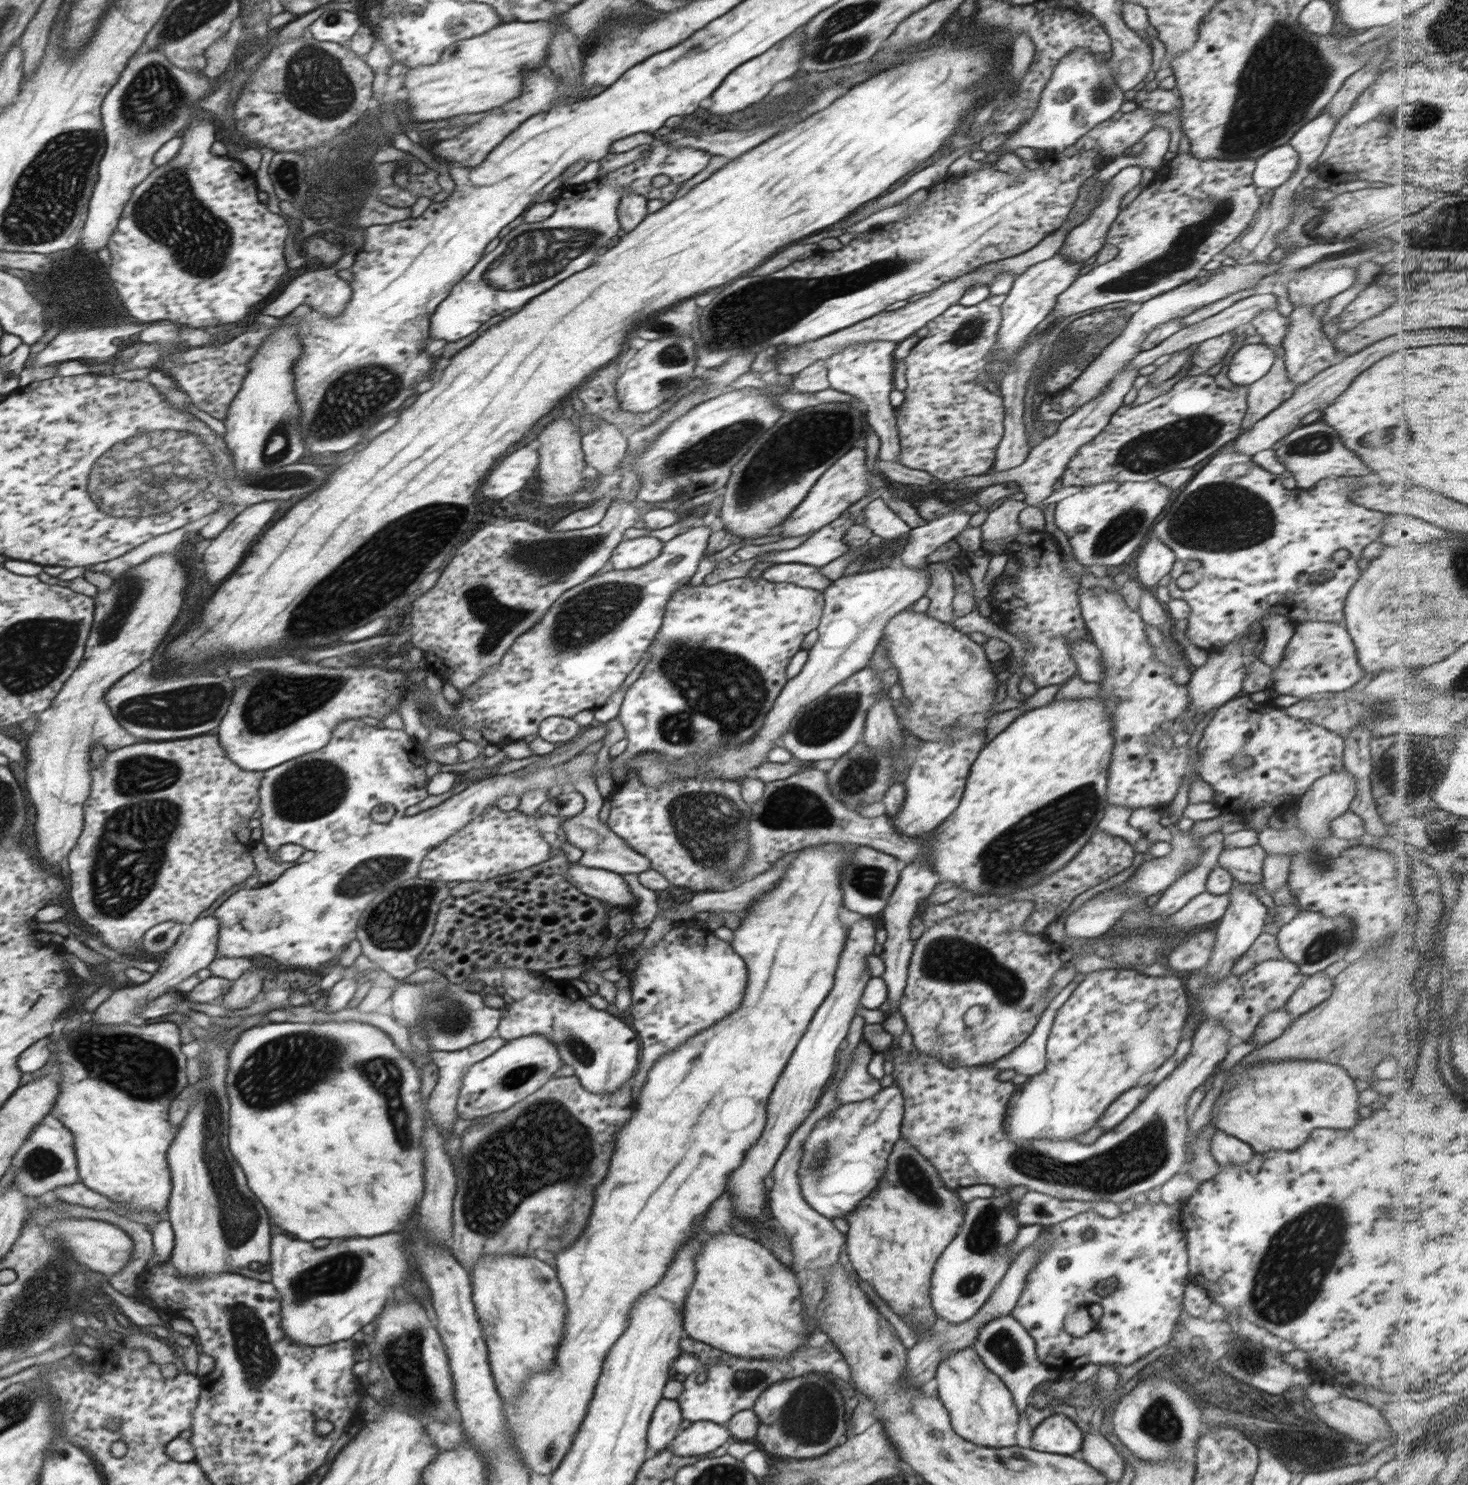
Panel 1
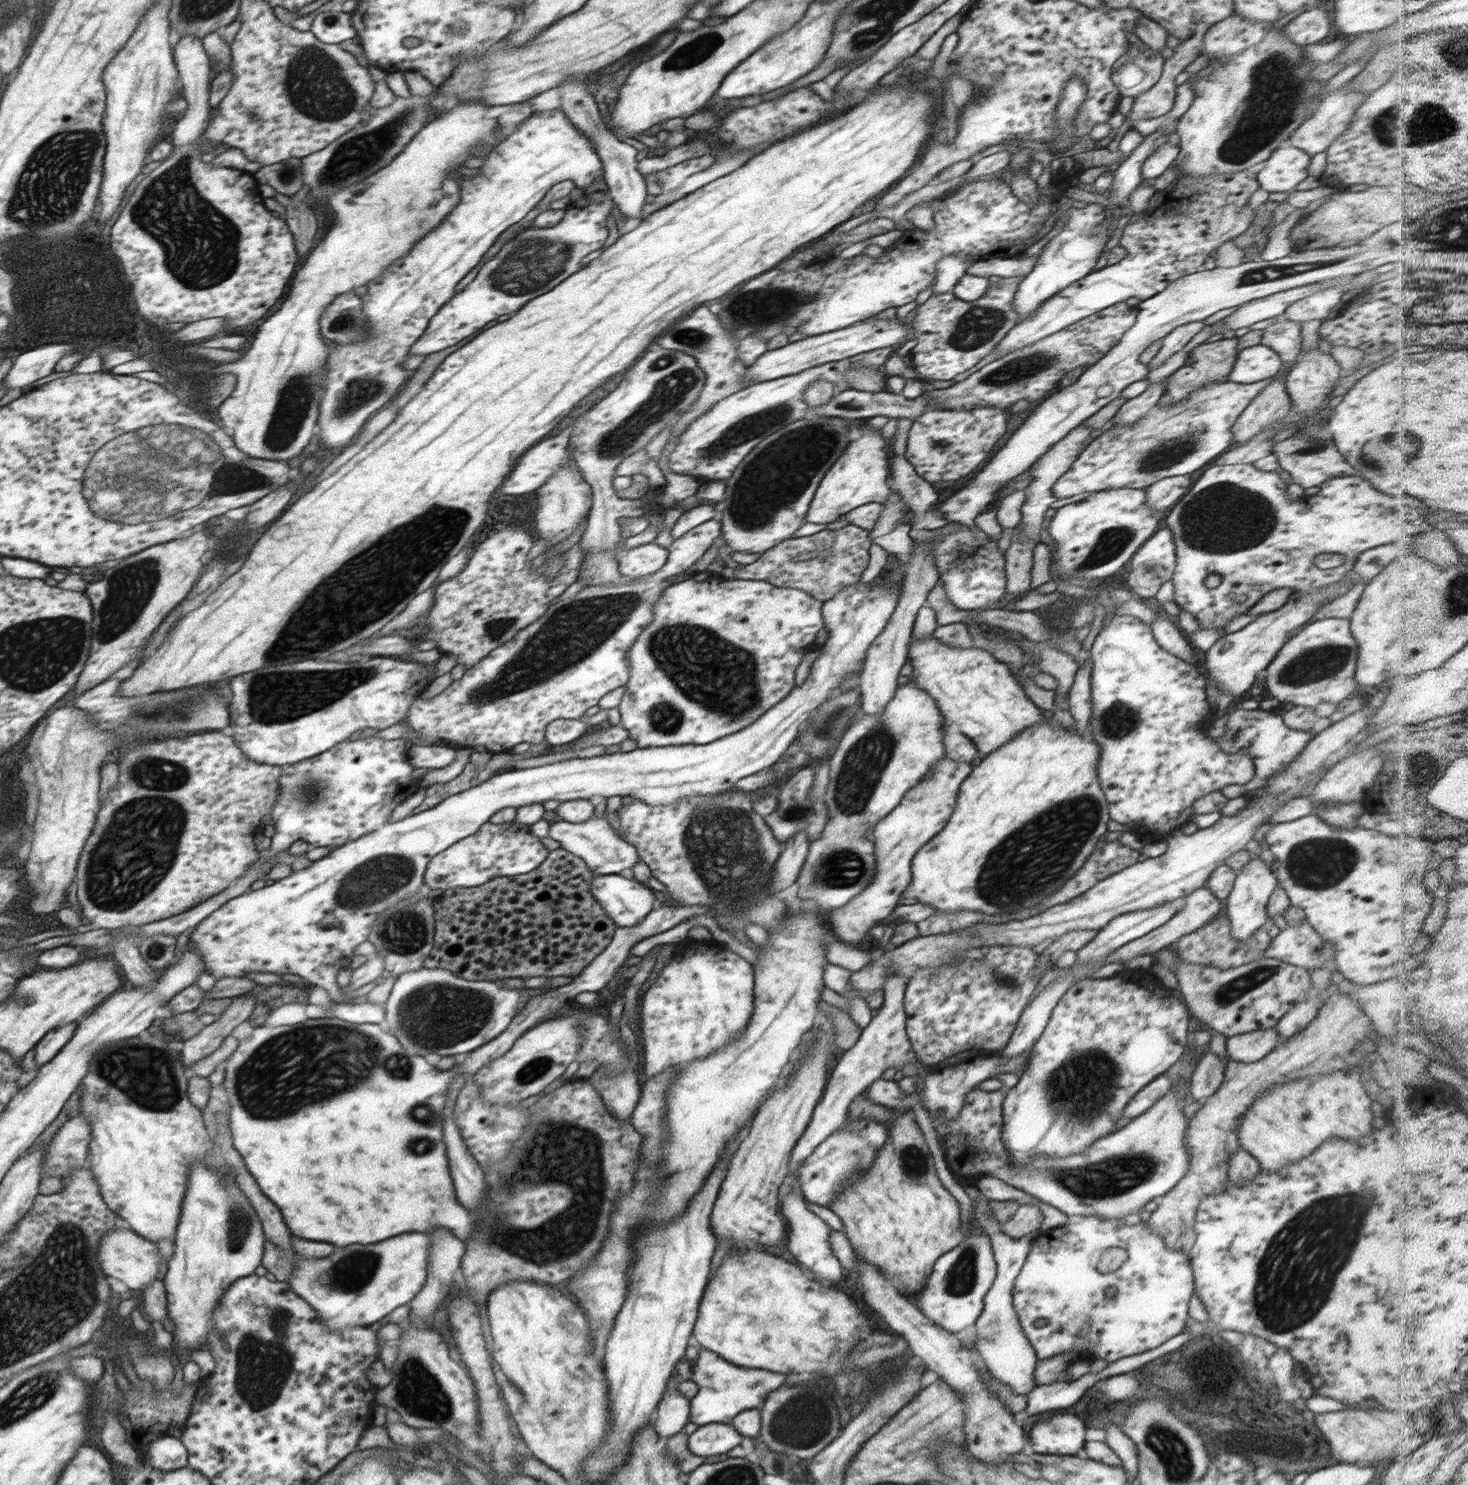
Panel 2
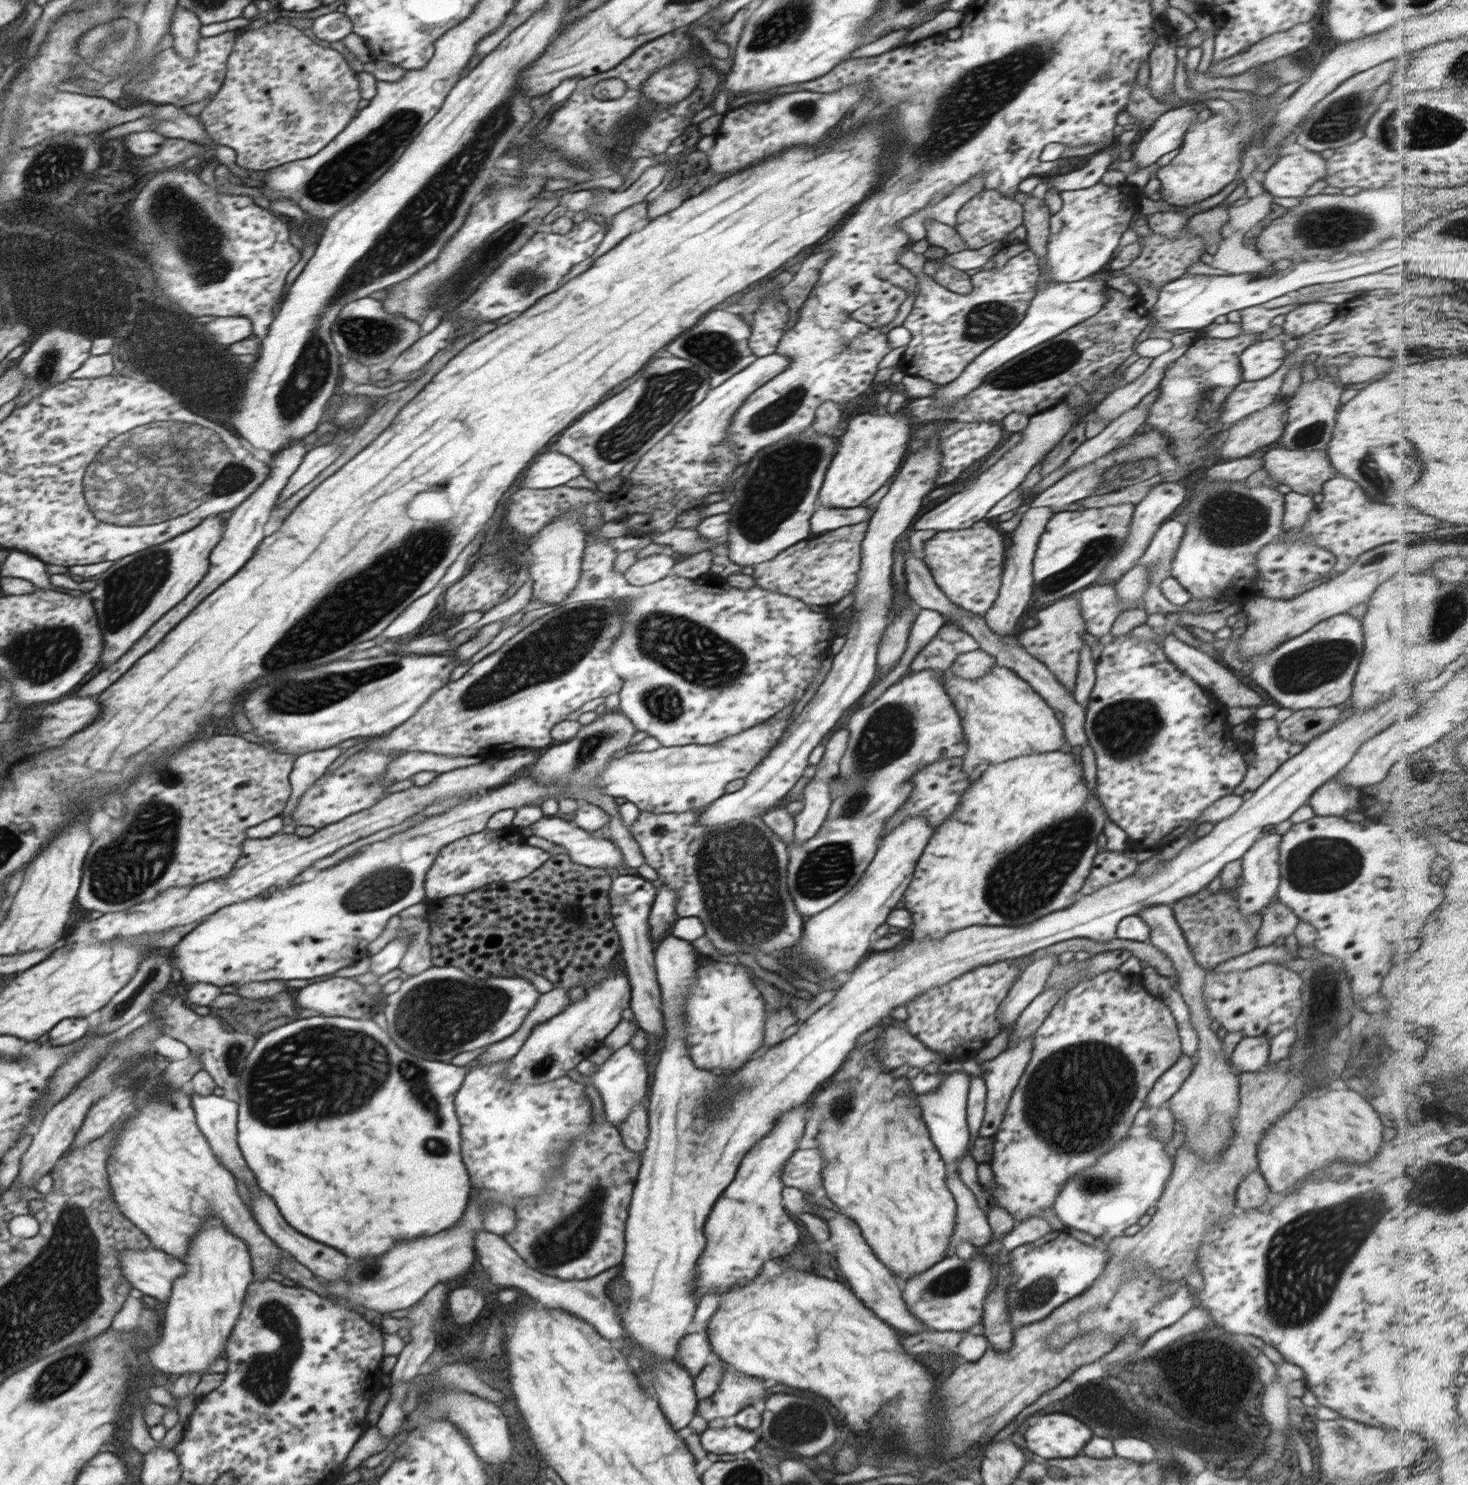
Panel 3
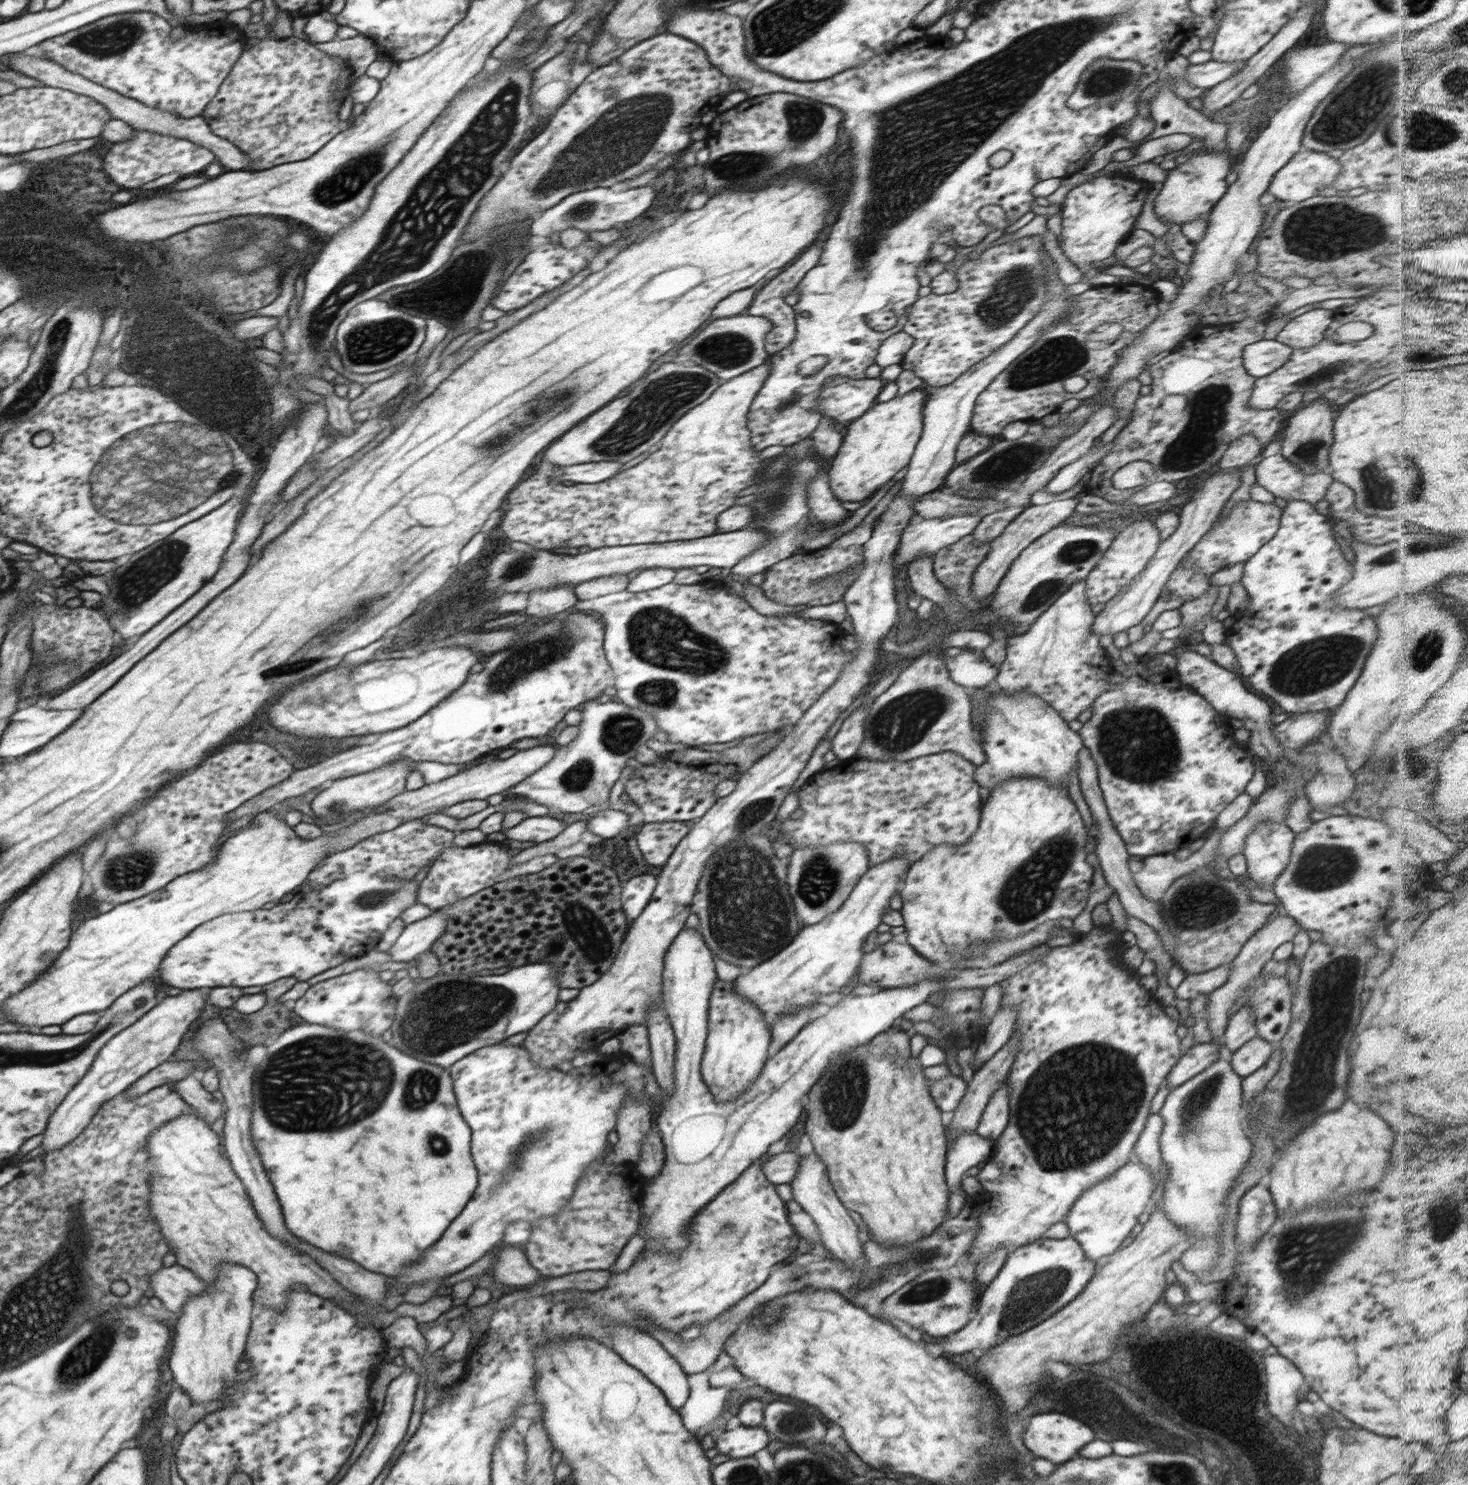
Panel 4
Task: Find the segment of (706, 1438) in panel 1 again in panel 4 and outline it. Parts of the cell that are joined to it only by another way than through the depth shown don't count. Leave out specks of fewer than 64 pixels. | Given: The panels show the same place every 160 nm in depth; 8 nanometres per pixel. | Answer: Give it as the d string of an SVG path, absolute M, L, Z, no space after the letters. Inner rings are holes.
M740 1425L734 1430L715 1433L714 1436L716 1450L720 1454L728 1454L732 1458L753 1457L758 1450L766 1448L772 1440L763 1426L748 1428Z

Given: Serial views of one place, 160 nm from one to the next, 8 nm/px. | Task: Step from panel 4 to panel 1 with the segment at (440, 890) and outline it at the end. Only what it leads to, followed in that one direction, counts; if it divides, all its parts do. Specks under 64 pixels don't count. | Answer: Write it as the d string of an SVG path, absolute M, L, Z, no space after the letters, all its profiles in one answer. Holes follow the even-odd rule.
M495 805L440 846L433 848L420 863L420 879L444 880L444 882L468 882L468 880L488 880L504 872L517 872L536 866L551 857L552 846L540 836L536 825L536 815L528 816L519 810L504 812Z

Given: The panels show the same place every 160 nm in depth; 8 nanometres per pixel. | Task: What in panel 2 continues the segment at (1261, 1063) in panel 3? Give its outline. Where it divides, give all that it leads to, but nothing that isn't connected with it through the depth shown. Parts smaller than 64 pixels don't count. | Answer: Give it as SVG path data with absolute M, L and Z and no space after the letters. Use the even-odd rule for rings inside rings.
M1275 1028L1227 1037L1227 1058L1230 1061L1256 1062L1270 1054L1279 1043L1279 1034Z

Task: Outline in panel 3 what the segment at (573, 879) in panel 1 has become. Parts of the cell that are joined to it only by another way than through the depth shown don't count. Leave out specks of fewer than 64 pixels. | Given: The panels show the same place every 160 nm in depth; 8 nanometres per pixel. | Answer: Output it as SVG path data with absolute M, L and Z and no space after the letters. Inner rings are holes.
M639 875L613 876L609 888L611 917L621 940L619 957L624 962L631 984L629 1007L632 1009L638 1028L656 1038L661 1038L666 1035L665 1020L661 1005L661 988L656 978L655 945L651 941L648 924L656 893L657 888Z

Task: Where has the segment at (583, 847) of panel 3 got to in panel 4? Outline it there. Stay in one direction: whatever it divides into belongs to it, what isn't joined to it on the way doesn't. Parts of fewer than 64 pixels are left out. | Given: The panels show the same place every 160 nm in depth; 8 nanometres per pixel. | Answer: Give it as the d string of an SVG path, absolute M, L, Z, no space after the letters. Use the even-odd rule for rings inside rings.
M547 815L526 817L520 824L504 830L504 834L508 839L520 840L520 842L541 843L556 838L564 827L560 820Z

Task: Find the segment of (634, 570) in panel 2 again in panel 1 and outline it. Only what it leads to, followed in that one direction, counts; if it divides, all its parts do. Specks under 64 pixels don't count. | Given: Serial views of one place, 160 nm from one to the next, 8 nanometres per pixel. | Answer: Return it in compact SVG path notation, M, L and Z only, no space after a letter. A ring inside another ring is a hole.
M642 536L623 541L612 551L609 561L618 570L638 568L642 564L660 556L664 542L655 537Z

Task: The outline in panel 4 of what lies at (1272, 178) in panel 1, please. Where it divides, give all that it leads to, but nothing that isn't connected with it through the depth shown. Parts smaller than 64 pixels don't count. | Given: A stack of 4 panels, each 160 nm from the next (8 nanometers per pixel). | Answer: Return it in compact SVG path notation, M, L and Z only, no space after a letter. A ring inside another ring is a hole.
M1300 150L1274 176L1268 192L1287 204L1319 195L1342 172L1340 161L1329 153Z

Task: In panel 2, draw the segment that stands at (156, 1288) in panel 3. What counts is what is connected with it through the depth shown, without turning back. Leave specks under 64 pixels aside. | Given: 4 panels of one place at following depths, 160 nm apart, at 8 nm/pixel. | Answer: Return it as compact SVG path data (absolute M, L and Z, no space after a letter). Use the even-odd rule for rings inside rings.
M116 1228L106 1233L100 1239L98 1251L97 1259L100 1260L103 1273L108 1277L118 1279L135 1294L156 1281L156 1275L160 1272L162 1257L158 1254L156 1243L144 1239L130 1229Z

